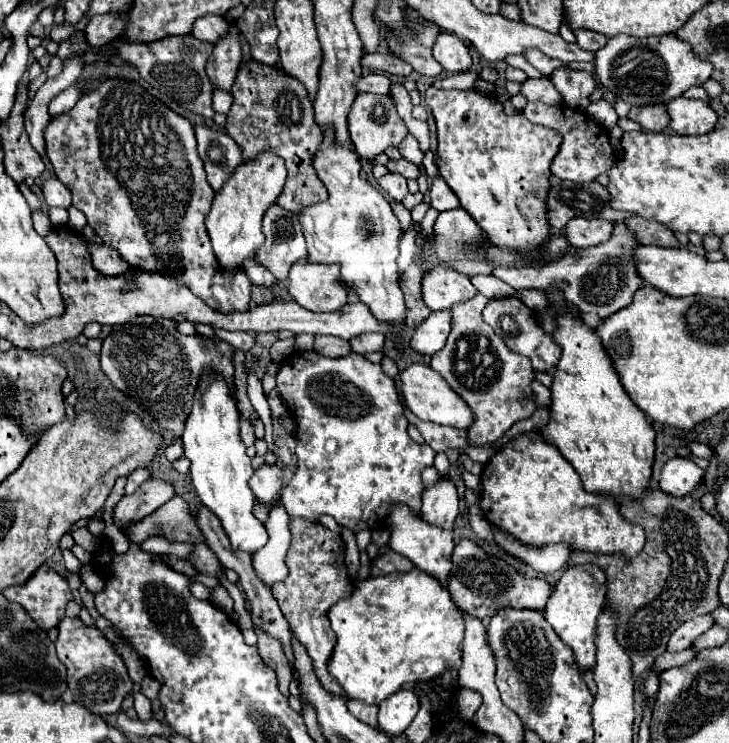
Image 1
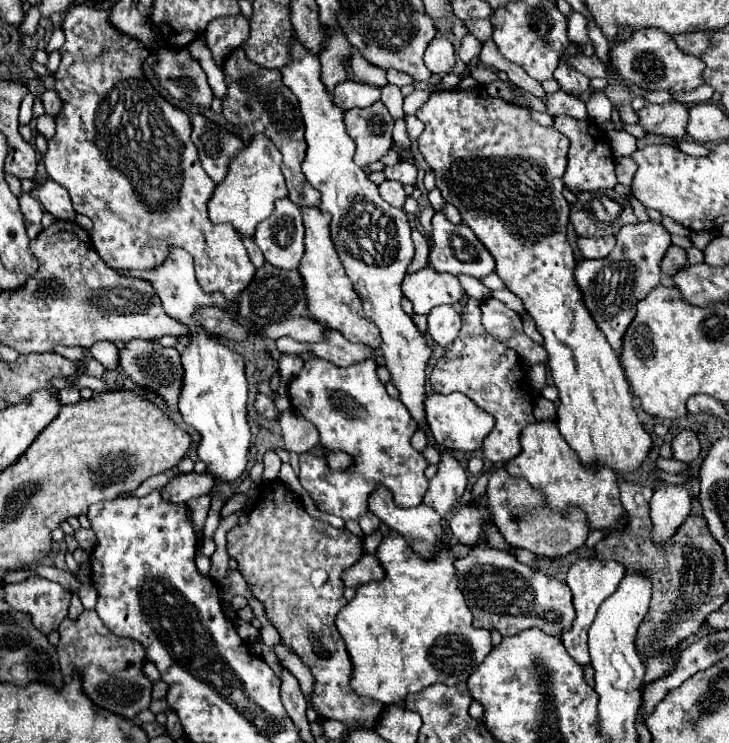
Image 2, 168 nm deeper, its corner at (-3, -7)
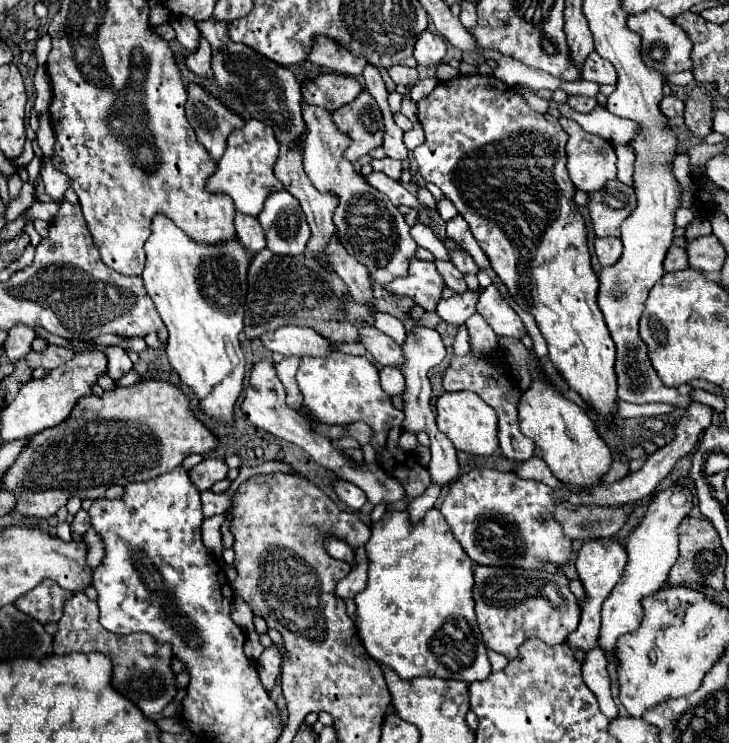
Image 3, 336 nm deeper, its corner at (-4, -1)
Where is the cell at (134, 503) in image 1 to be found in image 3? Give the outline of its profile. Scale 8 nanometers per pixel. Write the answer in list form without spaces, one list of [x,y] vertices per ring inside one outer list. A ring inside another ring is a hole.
[[[205,458],[201,464],[197,464],[189,476],[193,480],[193,484],[199,488],[199,492],[205,492],[209,490],[215,482],[227,478],[227,464],[223,458]]]

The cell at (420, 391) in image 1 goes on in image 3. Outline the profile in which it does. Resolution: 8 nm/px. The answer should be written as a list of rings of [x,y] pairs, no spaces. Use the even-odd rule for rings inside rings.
[[[445,392],[437,400],[437,428],[447,434],[457,450],[475,456],[491,456],[499,448],[497,412],[489,404],[485,404],[475,392]]]

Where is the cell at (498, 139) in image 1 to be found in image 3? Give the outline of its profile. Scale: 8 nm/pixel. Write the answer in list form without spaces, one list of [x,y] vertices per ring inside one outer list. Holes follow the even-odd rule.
[[[459,74],[449,82],[439,82],[417,108],[417,118],[427,138],[423,146],[413,150],[417,172],[455,204],[513,300],[525,302],[525,310],[535,318],[537,328],[547,342],[549,358],[571,390],[575,390],[601,420],[613,416],[617,400],[617,378],[613,368],[615,342],[611,340],[597,306],[599,278],[591,268],[587,226],[573,200],[577,188],[567,172],[565,130],[531,110],[515,88],[503,84],[495,76]]]

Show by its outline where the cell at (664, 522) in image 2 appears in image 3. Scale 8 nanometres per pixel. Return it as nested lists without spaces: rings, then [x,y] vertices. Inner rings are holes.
[[[665,488],[655,494],[653,502],[647,508],[647,514],[643,522],[637,526],[637,530],[627,540],[627,554],[629,562],[627,568],[619,580],[619,584],[613,588],[609,598],[603,602],[603,626],[599,632],[599,646],[607,648],[609,652],[615,652],[617,638],[633,632],[641,624],[641,598],[655,594],[659,588],[663,588],[669,570],[673,568],[677,560],[677,526],[691,510],[691,492],[687,488]],[[673,494],[683,494],[683,504],[673,504]]]

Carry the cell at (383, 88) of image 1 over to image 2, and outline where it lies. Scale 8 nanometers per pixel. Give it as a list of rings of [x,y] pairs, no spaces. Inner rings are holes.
[[[348,80],[348,82],[342,82],[336,86],[332,98],[344,110],[350,110],[354,106],[364,108],[364,106],[370,106],[380,100],[380,88],[366,84],[366,82]]]

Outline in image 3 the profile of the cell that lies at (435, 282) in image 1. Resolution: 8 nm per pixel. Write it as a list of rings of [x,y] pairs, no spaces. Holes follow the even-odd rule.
[[[419,258],[409,260],[409,272],[403,278],[393,278],[393,282],[385,284],[385,290],[397,296],[409,296],[413,298],[419,306],[423,306],[427,312],[435,312],[439,300],[441,300],[441,290],[445,282],[441,274],[437,272],[433,262],[425,262]]]

